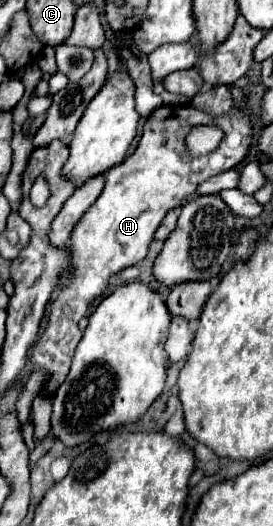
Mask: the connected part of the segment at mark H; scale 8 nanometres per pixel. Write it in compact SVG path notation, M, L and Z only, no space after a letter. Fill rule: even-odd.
M162 105L146 119L142 139L136 151L120 165L106 171L106 181L100 197L82 215L70 235L68 249L74 279L52 299L48 325L30 355L34 371L44 371L46 375L42 387L48 397L56 393L56 389L64 383L68 375L72 353L82 337L78 321L88 313L90 303L106 293L110 277L142 261L164 215L172 207L184 205L202 181L236 167L248 153L250 143L252 125L244 109L234 109L232 115L212 117L190 105ZM202 121L214 121L214 125L224 131L224 137L212 153L202 157L190 157L184 149L184 141L188 137L188 131L202 125Z

